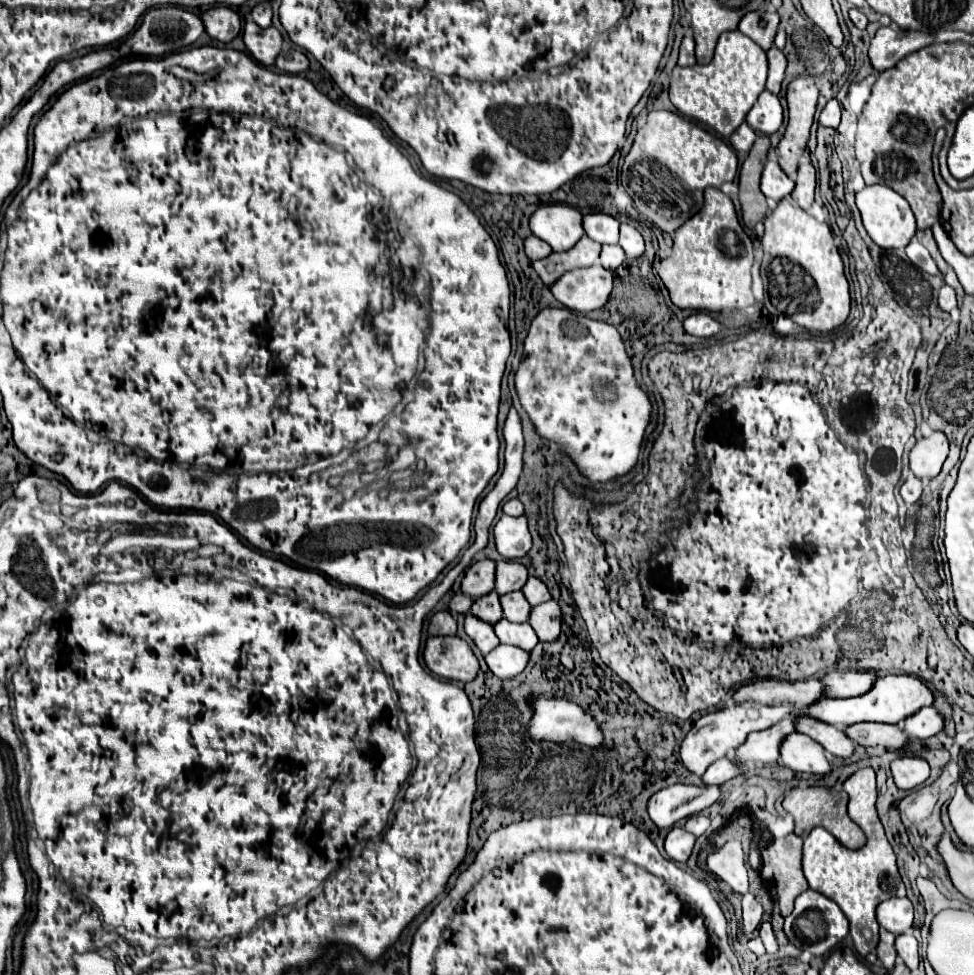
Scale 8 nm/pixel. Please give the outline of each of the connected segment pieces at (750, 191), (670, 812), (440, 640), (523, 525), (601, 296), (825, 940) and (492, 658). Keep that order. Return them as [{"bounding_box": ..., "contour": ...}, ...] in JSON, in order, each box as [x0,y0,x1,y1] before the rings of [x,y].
[{"bounding_box":[739,133,769,227],"contour":[[[759,133],[755,145],[749,151],[749,157],[739,171],[739,203],[741,217],[747,227],[755,227],[755,223],[767,215],[767,201],[759,189],[759,179],[767,161],[769,147],[769,137]]]},{"bounding_box":[649,785,721,829],"contour":[[[671,785],[661,789],[649,799],[649,817],[661,829],[671,829],[677,821],[701,813],[717,803],[721,797],[721,785]]]},{"bounding_box":[423,637,479,681],"contour":[[[429,637],[423,651],[425,665],[437,677],[449,681],[473,681],[479,671],[479,661],[467,641],[461,637]]]},{"bounding_box":[495,515,531,559],"contour":[[[501,515],[495,525],[495,543],[497,551],[505,559],[521,559],[531,549],[531,533],[527,527],[527,517]]]},{"bounding_box":[549,263,613,313],"contour":[[[597,263],[589,269],[567,271],[549,289],[555,299],[561,301],[567,309],[591,313],[605,307],[605,303],[609,301],[609,295],[613,291],[613,273]]]},{"bounding_box":[783,889,849,955],"contour":[[[807,889],[805,893],[801,893],[795,899],[795,909],[793,913],[785,919],[785,927],[783,927],[787,939],[791,945],[795,945],[797,949],[805,949],[811,955],[827,955],[837,943],[841,943],[847,933],[849,933],[849,921],[847,917],[839,911],[837,903],[831,901],[829,897]]]},{"bounding_box":[485,645,531,679],"contour":[[[499,645],[489,655],[485,655],[485,661],[493,675],[501,679],[509,679],[509,677],[519,675],[525,669],[525,665],[529,663],[529,655],[531,653],[521,651],[521,647]]]}]

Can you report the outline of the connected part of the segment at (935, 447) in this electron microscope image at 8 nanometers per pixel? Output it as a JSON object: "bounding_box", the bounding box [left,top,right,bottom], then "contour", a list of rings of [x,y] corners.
{"bounding_box":[909,431,949,479],"contour":[[[933,431],[929,437],[921,437],[909,453],[909,467],[921,479],[939,475],[949,455],[949,439],[941,431]]]}

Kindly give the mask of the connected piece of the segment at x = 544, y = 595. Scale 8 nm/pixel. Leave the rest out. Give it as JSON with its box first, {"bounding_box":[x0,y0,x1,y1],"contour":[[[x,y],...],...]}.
{"bounding_box":[523,577,551,607],"contour":[[[529,577],[529,581],[523,587],[523,593],[525,593],[527,601],[531,603],[531,607],[535,607],[535,605],[545,603],[545,601],[551,599],[551,593],[549,593],[547,585],[541,579],[537,579],[537,577]]]}

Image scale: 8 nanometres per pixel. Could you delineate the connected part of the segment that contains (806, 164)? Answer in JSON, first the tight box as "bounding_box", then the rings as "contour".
{"bounding_box":[791,159,817,209],"contour":[[[801,159],[799,169],[797,169],[797,181],[795,181],[795,189],[791,193],[793,201],[801,207],[801,209],[809,209],[815,197],[815,187],[817,187],[817,171],[811,165],[809,159]]]}

